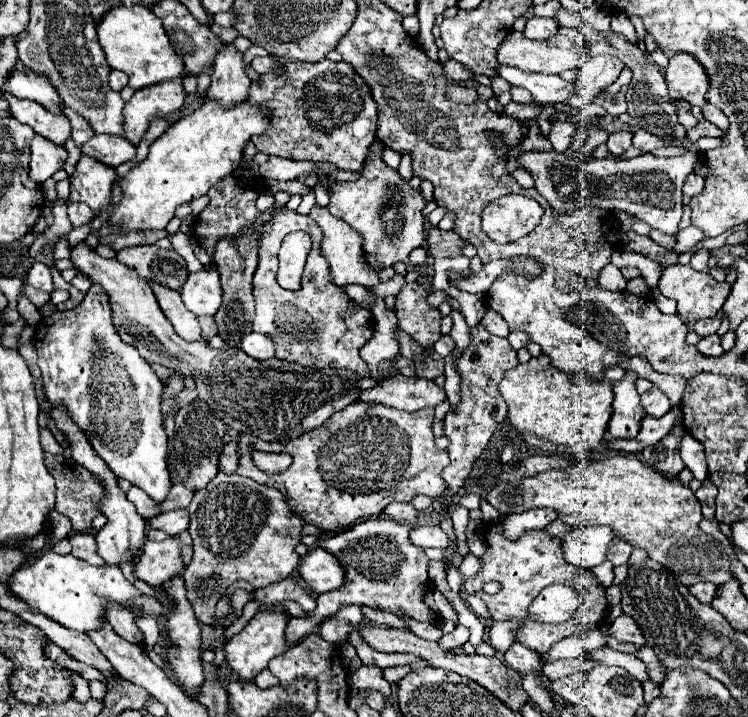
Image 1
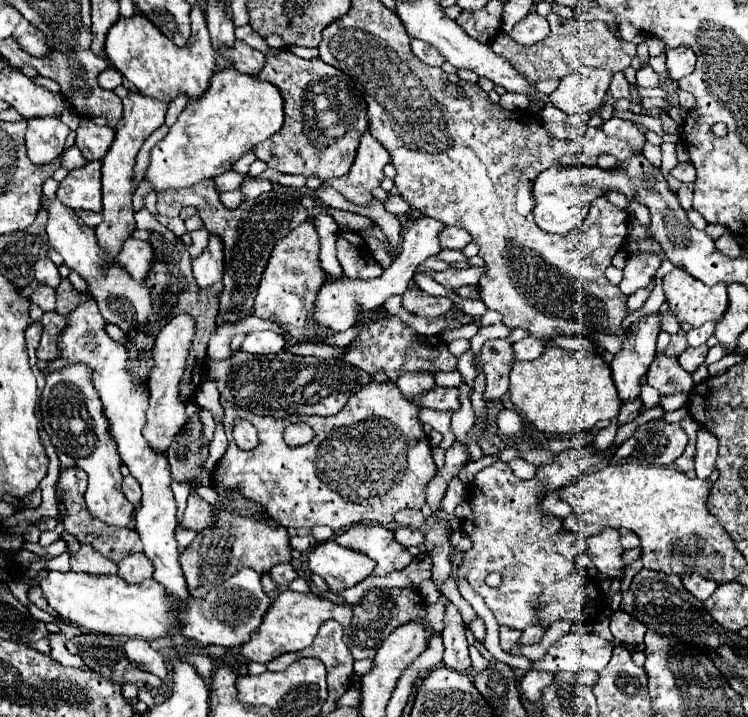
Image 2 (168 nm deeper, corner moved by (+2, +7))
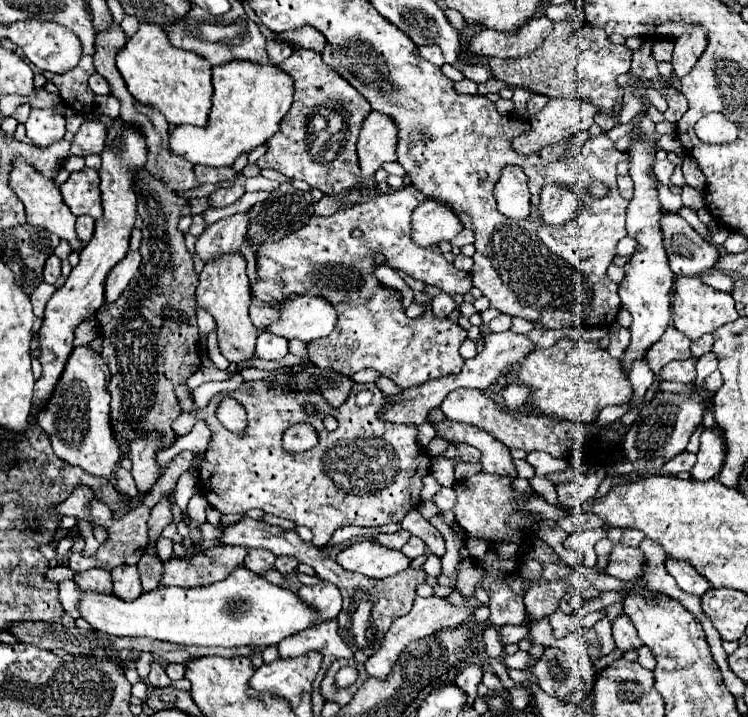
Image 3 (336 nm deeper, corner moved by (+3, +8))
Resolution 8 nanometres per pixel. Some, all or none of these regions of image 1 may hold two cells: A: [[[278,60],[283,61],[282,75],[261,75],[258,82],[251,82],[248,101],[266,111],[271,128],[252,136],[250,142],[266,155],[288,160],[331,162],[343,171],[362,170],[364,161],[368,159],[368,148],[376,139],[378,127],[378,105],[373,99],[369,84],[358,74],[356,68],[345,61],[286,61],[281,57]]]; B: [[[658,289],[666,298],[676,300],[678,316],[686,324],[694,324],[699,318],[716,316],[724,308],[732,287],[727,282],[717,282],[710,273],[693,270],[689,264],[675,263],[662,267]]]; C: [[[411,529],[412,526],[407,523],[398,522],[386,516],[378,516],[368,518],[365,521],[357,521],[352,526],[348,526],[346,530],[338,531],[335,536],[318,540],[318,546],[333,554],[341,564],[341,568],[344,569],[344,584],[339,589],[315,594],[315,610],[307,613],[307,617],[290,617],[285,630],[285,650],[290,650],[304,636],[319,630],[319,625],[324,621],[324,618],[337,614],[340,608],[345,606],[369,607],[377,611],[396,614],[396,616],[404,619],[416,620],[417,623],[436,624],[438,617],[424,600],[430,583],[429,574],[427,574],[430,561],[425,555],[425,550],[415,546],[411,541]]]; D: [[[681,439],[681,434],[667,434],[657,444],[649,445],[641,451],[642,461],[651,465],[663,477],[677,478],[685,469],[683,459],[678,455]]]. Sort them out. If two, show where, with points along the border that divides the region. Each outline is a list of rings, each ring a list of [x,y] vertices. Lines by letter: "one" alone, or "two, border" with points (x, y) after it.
A: one
B: one
C: one
D: one

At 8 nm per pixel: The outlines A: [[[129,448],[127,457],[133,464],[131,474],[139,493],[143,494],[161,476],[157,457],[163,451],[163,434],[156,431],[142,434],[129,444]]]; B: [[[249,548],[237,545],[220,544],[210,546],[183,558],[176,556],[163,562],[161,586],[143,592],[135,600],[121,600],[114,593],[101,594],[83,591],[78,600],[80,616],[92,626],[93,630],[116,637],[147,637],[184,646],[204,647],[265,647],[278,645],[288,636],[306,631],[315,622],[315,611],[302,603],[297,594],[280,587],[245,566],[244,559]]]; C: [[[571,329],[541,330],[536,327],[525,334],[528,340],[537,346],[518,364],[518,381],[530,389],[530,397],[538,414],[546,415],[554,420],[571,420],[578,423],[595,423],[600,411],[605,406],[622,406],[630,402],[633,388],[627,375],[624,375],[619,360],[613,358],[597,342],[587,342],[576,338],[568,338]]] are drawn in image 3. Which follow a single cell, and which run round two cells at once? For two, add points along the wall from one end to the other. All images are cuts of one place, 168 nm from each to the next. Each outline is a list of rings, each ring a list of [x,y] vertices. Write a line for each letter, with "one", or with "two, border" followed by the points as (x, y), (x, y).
A: one
B: two, border (241, 567), (236, 567), (223, 579), (207, 585), (193, 587), (161, 585)
C: two, border (566, 337), (558, 339), (548, 347), (537, 348)

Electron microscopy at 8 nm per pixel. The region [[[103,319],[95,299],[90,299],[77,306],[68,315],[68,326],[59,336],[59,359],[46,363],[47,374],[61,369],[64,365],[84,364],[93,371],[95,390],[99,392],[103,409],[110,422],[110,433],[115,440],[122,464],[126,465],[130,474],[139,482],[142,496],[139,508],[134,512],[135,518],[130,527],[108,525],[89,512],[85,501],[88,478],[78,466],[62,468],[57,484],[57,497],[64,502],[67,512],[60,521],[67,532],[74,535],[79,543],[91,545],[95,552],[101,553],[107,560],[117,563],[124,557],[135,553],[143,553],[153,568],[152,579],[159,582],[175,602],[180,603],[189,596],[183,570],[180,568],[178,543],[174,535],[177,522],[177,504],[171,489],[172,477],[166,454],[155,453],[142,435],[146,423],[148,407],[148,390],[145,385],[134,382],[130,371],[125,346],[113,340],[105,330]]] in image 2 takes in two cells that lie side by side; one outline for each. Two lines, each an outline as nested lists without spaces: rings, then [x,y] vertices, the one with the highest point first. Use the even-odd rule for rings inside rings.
[[[90,299],[77,306],[68,315],[68,326],[59,336],[59,359],[46,363],[47,374],[61,369],[64,365],[84,364],[93,371],[95,390],[99,392],[103,409],[110,422],[110,433],[115,440],[122,464],[139,482],[142,496],[139,508],[134,512],[132,529],[138,531],[142,542],[142,553],[151,561],[152,579],[159,582],[175,602],[180,603],[189,596],[183,570],[180,568],[178,543],[174,535],[177,522],[177,504],[171,489],[172,477],[166,454],[155,453],[142,435],[146,423],[148,407],[148,390],[145,385],[134,382],[130,371],[125,346],[113,340],[105,330],[103,319],[95,299]]]
[[[78,466],[72,468],[62,468],[60,471],[57,484],[57,497],[64,502],[67,512],[60,521],[67,532],[74,535],[79,543],[91,545],[95,552],[101,553],[107,560],[117,563],[122,561],[124,557],[135,553],[142,553],[142,542],[138,531],[130,527],[121,527],[108,525],[104,521],[100,521],[92,513],[89,512],[85,501],[85,492],[88,487],[88,478],[83,469]]]

